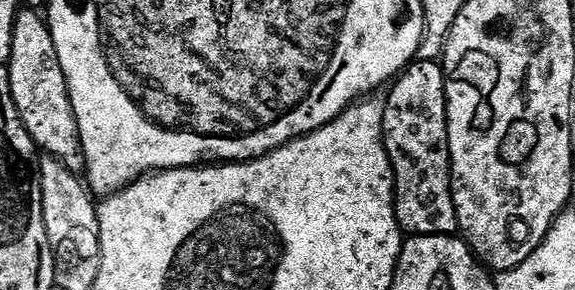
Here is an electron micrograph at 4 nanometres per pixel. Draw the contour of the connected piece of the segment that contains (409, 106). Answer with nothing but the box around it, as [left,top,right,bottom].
[382,60,458,237]

